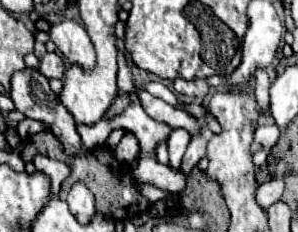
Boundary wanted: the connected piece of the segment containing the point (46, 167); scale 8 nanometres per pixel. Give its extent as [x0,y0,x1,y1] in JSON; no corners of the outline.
[33,155,69,197]

